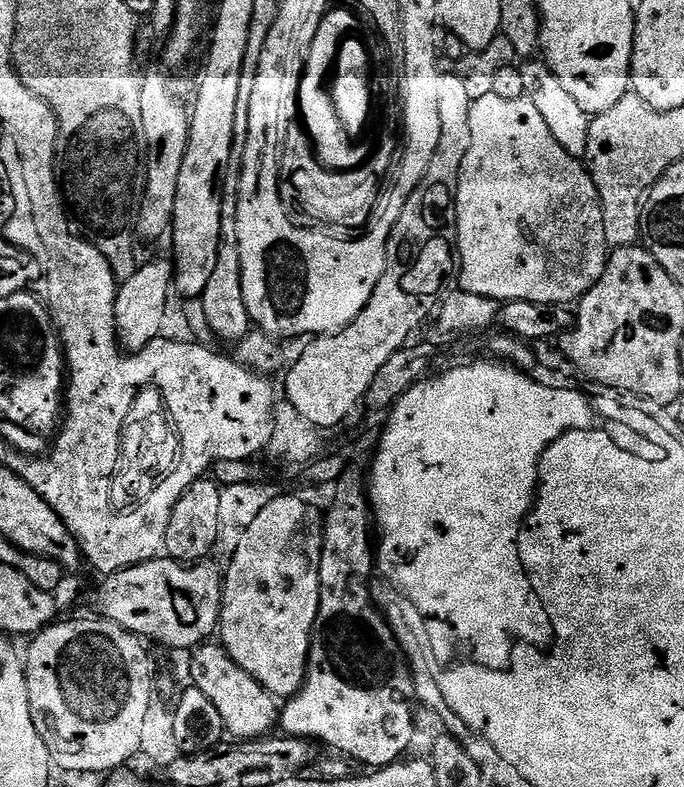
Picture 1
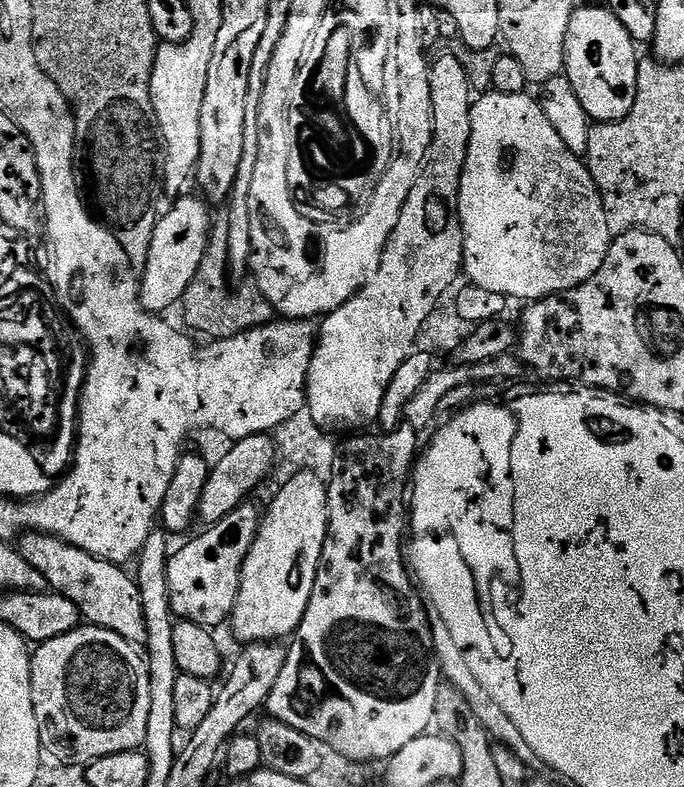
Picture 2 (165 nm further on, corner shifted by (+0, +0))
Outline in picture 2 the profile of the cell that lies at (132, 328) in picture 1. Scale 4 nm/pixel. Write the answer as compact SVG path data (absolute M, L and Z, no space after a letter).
M181 195L173 204L176 205L169 212L167 209L156 223L154 238L150 242L150 258L146 258L146 266L139 277L140 301L144 311L153 314L168 314L175 304L177 307L183 301L190 282L194 282L194 274L198 274L198 266L202 266L202 254L208 248L208 238L214 223L213 217L208 217L209 205L199 195Z

